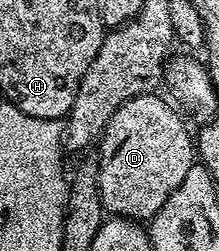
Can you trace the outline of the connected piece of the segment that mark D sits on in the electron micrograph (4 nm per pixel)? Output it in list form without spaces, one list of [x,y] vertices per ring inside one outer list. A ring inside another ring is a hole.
[[[156,92],[133,96],[133,100],[121,104],[121,108],[113,112],[109,124],[103,129],[103,136],[97,143],[97,157],[99,160],[99,191],[104,211],[108,215],[132,220],[150,220],[161,208],[161,204],[169,200],[173,188],[177,188],[177,184],[185,180],[189,168],[197,164],[197,151],[192,131],[187,131],[182,116],[174,110],[176,107],[166,97],[163,99],[161,94]]]

